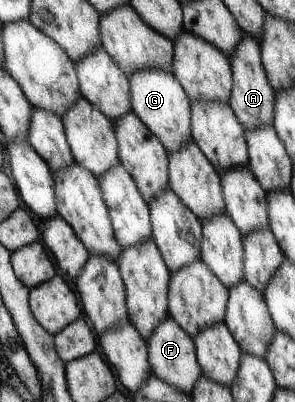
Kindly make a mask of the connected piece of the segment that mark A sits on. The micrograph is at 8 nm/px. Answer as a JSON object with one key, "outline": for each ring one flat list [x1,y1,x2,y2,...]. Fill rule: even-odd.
{"outline":[[242,32,240,46,233,51,229,60,231,60,232,75,235,77,235,85,232,88,231,98,228,100,229,106,245,129,271,126,275,120,277,90,273,88,265,72,260,42,249,33]]}

